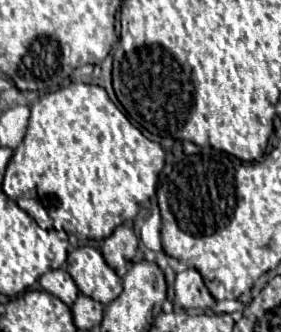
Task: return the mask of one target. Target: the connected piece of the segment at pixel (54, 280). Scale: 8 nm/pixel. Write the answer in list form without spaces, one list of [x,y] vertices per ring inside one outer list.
[[[56,269],[56,271],[44,273],[40,277],[40,285],[48,293],[60,297],[66,305],[72,305],[76,301],[76,297],[78,297],[78,287],[76,287],[74,279],[68,275],[66,269]]]

